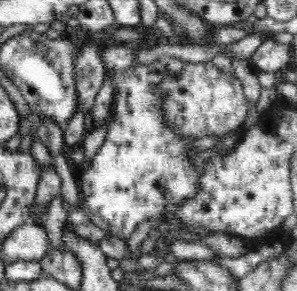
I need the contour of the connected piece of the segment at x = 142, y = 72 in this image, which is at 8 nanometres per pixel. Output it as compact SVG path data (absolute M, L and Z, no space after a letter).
M116 43L109 45L100 53L106 66L105 72L110 72L114 78L114 96L111 106L110 125L106 129L106 139L91 157L89 166L78 178L79 190L84 193L84 200L92 213L105 219L111 229L109 233L120 238L128 239L139 223L148 217L162 215L166 221L166 213L173 213L182 202L196 196L200 191L199 175L202 168L194 170L190 157L183 154L185 146L196 137L180 135L165 123L161 114L163 95L155 90L166 73L164 61L154 61L145 65L137 65L136 53L132 44Z

